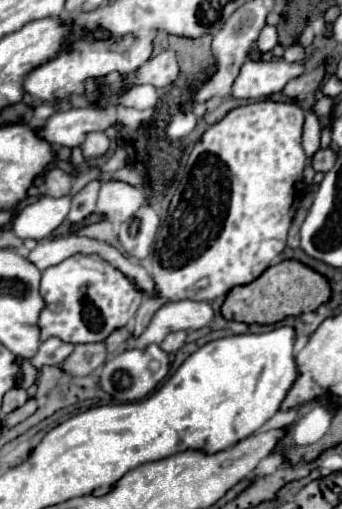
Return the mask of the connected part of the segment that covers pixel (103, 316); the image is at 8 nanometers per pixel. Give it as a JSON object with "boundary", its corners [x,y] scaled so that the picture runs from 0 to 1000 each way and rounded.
{"boundary":[[[225,497],[178,517],[143,525],[126,532],[120,544],[120,583],[132,587],[132,607],[114,623],[114,646],[120,646],[120,670],[143,662],[173,662],[190,674],[278,674],[278,670],[307,670],[325,650],[371,639],[395,611],[412,599],[418,580],[389,564],[389,552],[360,544],[348,528],[325,525],[313,513],[301,513],[289,501],[249,501]]]}

